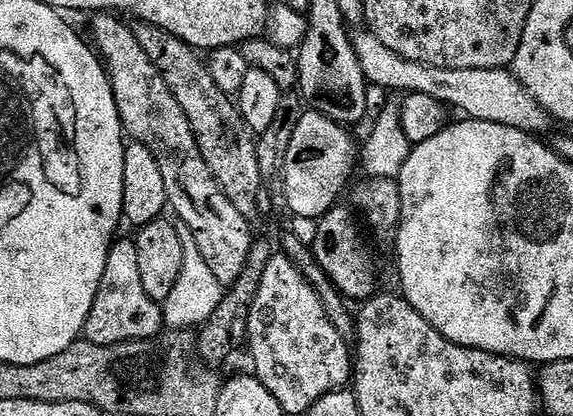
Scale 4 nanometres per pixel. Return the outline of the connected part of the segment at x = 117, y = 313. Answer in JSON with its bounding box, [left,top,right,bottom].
[85,237,163,346]

